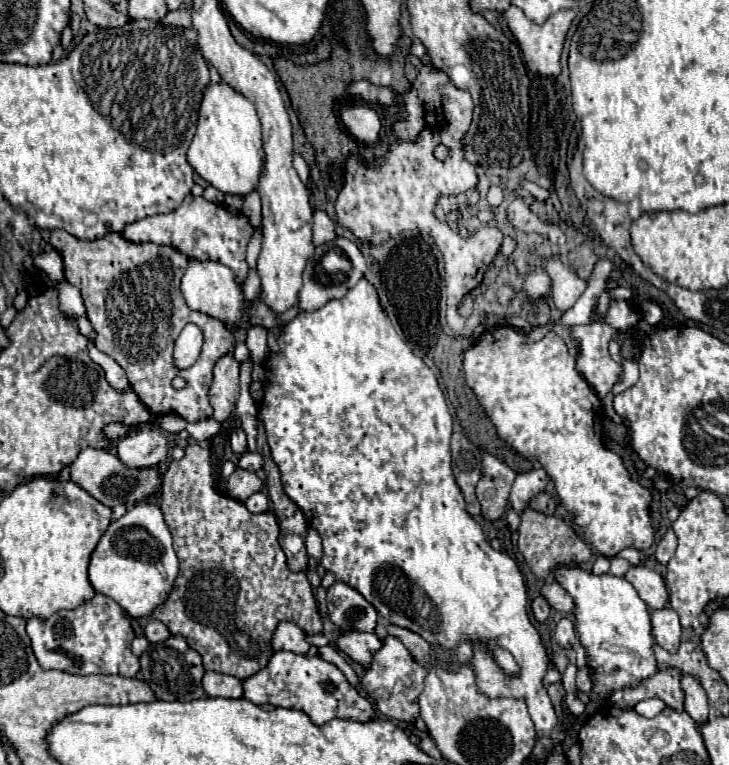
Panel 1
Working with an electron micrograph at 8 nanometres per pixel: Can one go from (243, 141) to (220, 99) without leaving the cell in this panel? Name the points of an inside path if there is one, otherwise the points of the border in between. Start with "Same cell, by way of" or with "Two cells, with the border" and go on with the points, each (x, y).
Same cell, by way of (243, 133)

